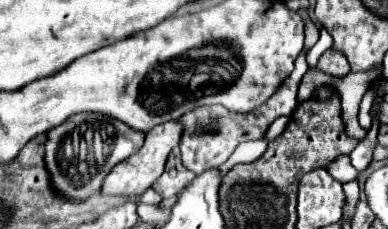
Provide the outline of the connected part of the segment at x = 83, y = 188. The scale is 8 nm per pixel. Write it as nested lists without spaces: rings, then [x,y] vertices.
[[[77,113],[47,133],[45,163],[51,173],[51,185],[57,193],[69,199],[87,199],[101,189],[107,173],[141,149],[145,133],[129,129],[123,121],[105,117],[101,113]]]

